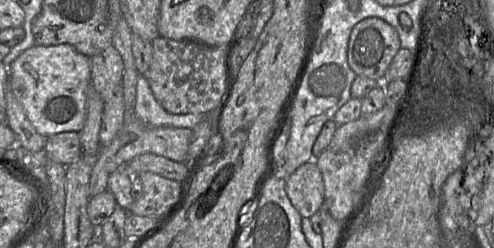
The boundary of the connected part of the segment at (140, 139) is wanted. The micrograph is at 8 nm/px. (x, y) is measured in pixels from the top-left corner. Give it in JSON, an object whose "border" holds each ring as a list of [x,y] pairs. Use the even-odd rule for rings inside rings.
{"border":[[[133,116],[130,122],[123,122],[121,129],[110,144],[100,147],[97,162],[93,166],[90,176],[90,196],[93,197],[107,191],[110,175],[117,169],[122,169],[136,156],[152,153],[176,162],[185,162],[192,134],[193,129],[190,128],[150,126],[136,116]]]}

